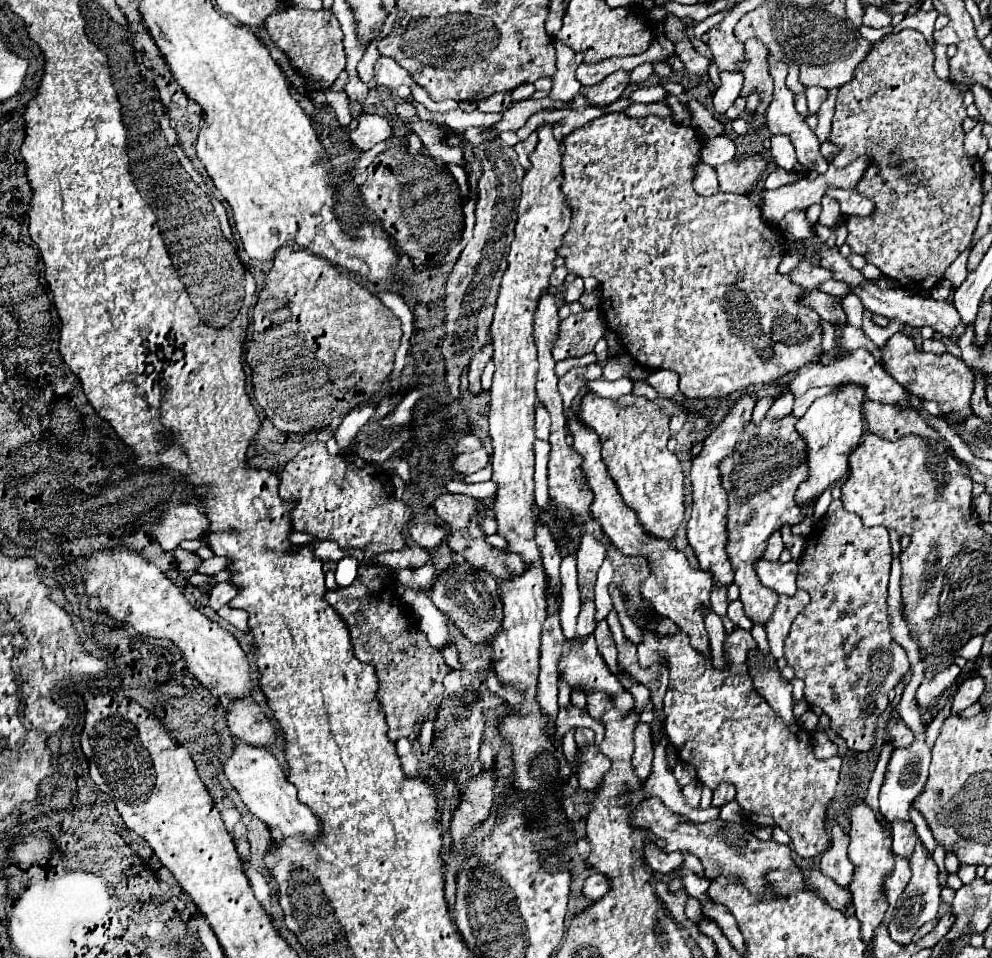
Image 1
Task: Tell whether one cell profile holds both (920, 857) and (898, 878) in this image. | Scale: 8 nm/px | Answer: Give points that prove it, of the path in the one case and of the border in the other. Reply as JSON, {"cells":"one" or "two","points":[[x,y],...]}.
{"cells":"two","points":[[887,927],[891,922],[896,902],[911,878],[908,859]]}

